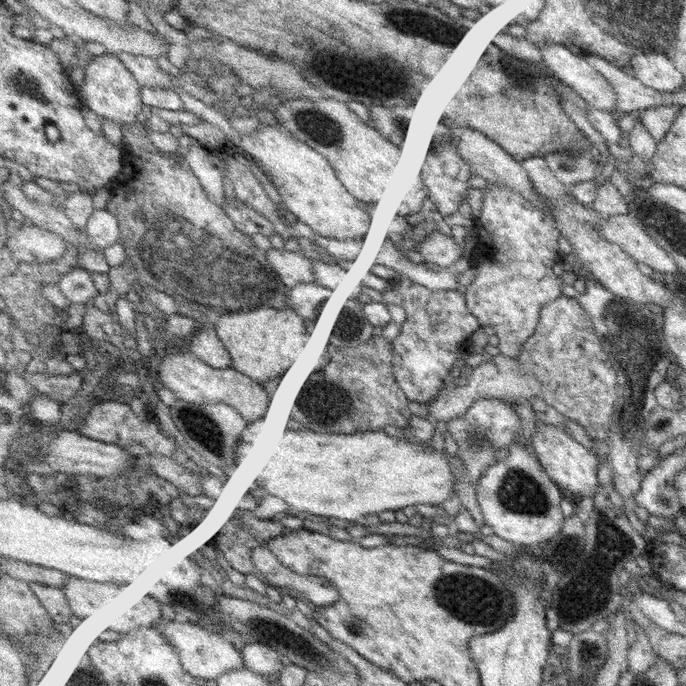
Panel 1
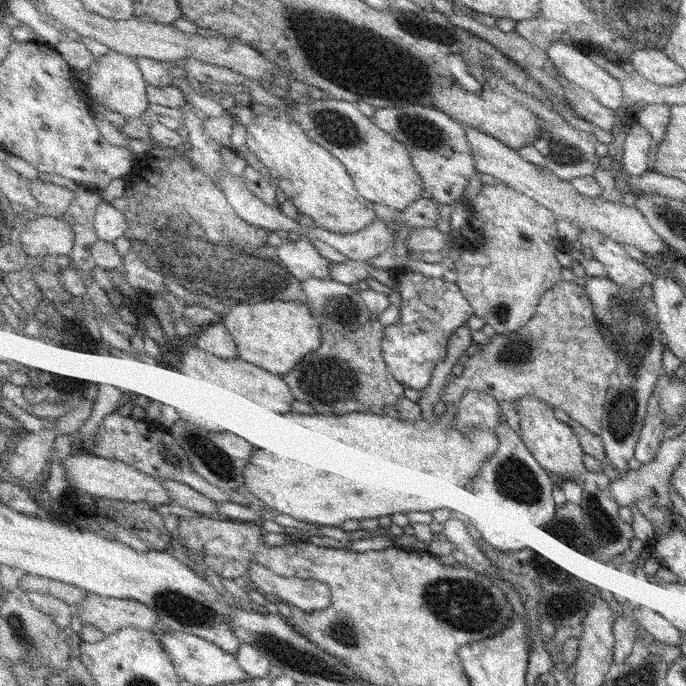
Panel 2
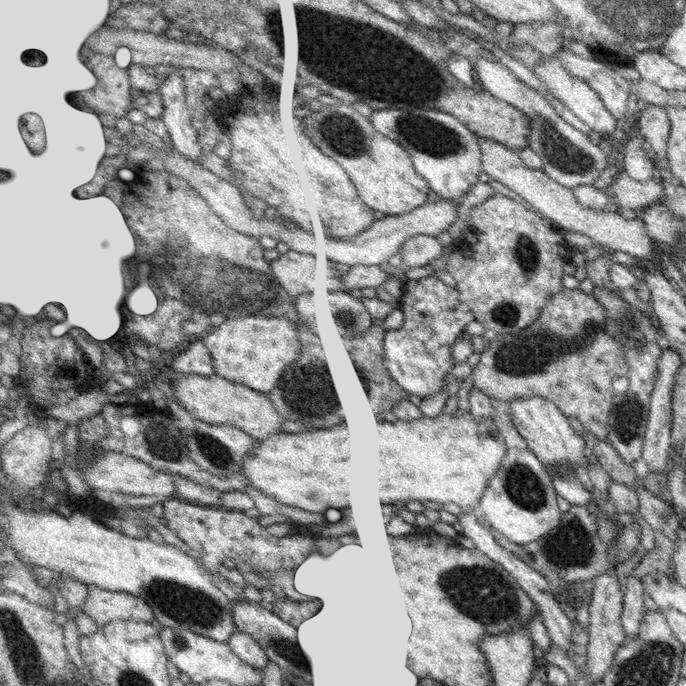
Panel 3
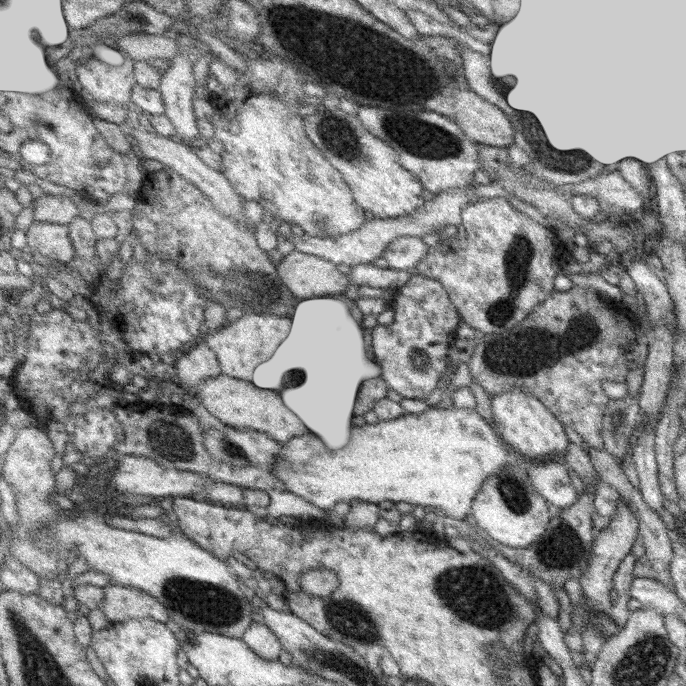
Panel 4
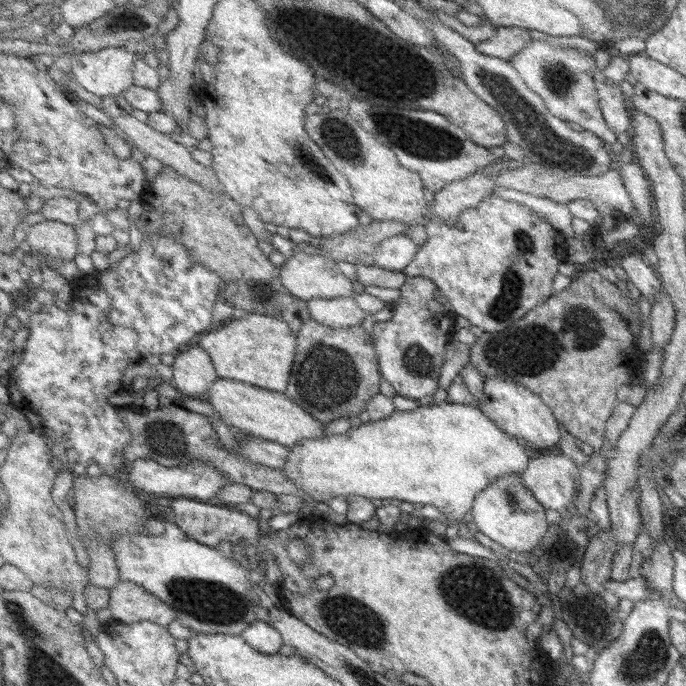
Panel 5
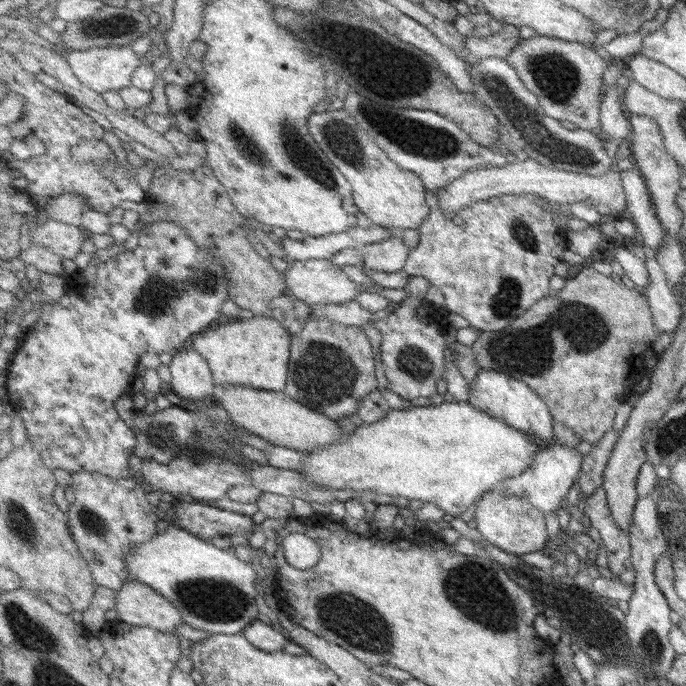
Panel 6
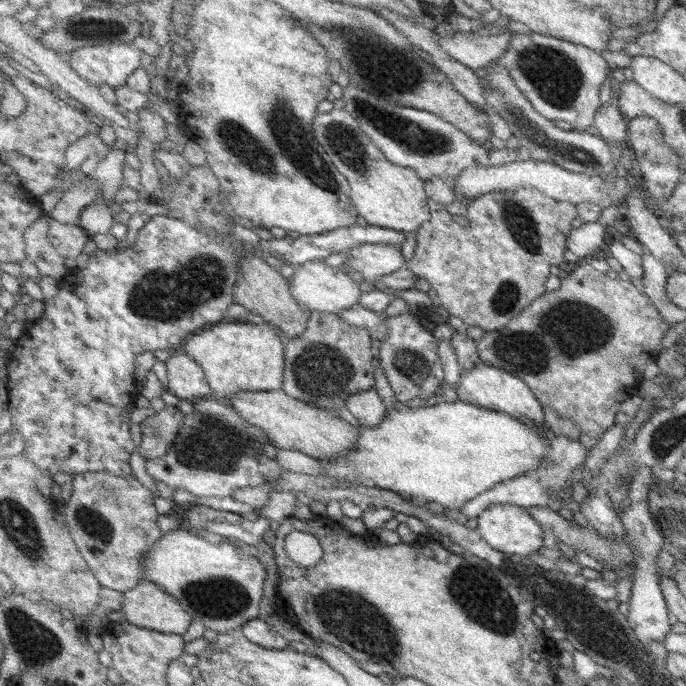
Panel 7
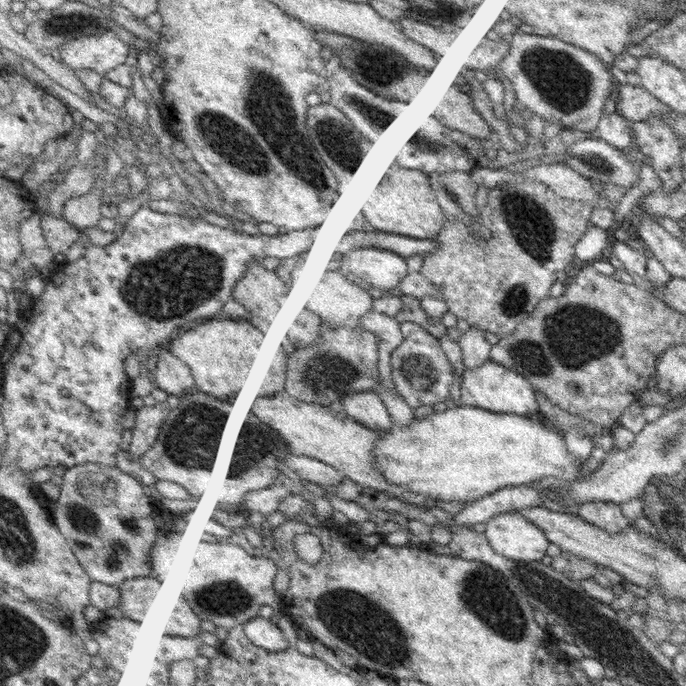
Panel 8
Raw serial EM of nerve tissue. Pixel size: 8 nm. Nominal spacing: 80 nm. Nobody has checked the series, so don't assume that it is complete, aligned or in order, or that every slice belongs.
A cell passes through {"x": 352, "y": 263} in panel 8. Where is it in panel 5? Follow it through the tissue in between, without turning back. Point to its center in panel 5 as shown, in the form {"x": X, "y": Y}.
{"x": 396, "y": 254}

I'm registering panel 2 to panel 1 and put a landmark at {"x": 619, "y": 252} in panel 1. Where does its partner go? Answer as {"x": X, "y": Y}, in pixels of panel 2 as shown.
{"x": 619, "y": 240}

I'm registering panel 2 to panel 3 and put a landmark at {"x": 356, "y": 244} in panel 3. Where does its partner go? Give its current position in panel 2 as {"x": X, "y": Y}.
{"x": 355, "y": 237}

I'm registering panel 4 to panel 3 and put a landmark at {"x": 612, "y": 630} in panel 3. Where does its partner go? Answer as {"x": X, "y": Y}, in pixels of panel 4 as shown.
{"x": 604, "y": 631}

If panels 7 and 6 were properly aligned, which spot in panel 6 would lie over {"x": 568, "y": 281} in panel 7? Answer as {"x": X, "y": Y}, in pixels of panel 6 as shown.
{"x": 568, "y": 281}

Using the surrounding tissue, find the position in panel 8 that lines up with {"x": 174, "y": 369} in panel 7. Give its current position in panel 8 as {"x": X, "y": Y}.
{"x": 167, "y": 365}

